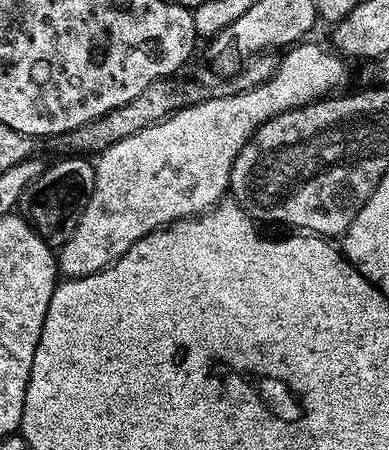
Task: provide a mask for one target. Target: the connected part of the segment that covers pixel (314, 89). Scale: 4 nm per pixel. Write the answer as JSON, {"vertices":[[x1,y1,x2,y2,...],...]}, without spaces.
{"vertices":[[302,40,292,48,286,49,285,58,283,54,278,61,277,71,255,88,238,94,205,98,194,106,175,110,162,122,151,124,135,132,135,136,127,136,127,140,119,140,119,144,111,144,107,149,100,151,95,162,95,188,87,204,77,215,75,225,68,231,69,239,62,244,61,254,59,250,56,255,58,271,66,279,99,274,120,260,127,248,131,248,131,244,135,244,143,236,160,231,161,227,169,226,173,222,180,222,182,218,195,218,222,201,229,189,231,168,239,152,243,152,253,133,265,121,342,89,340,86,349,74,348,68,345,67,346,59,328,45,320,46,317,42,309,41,313,40]]}

